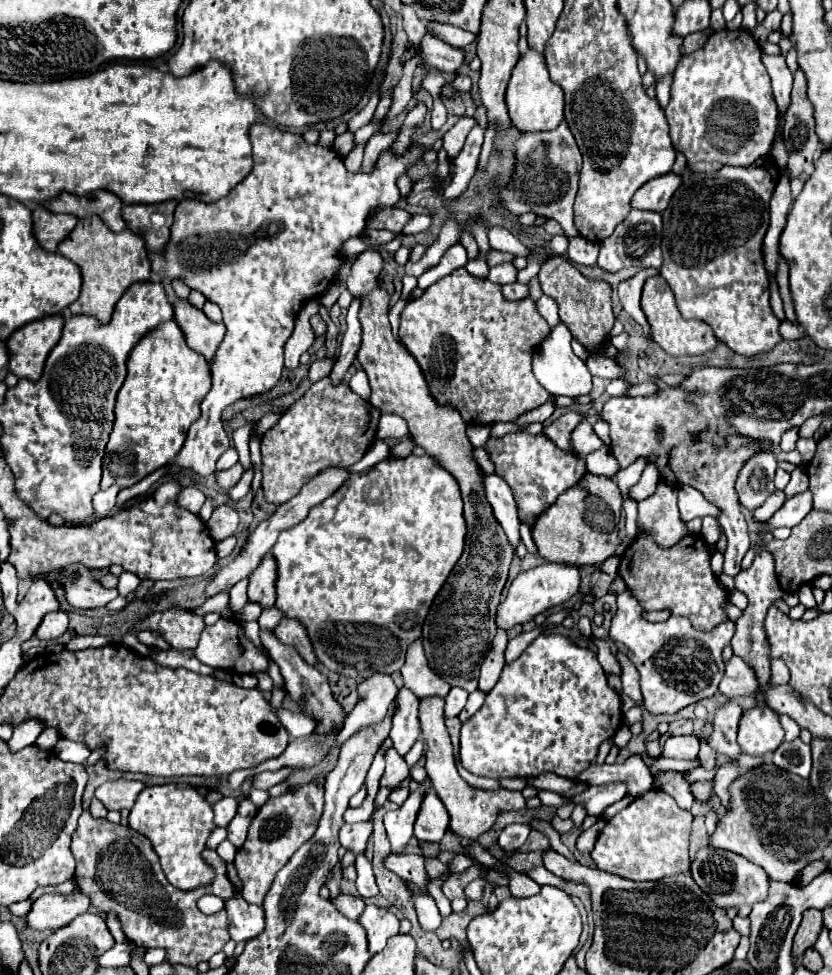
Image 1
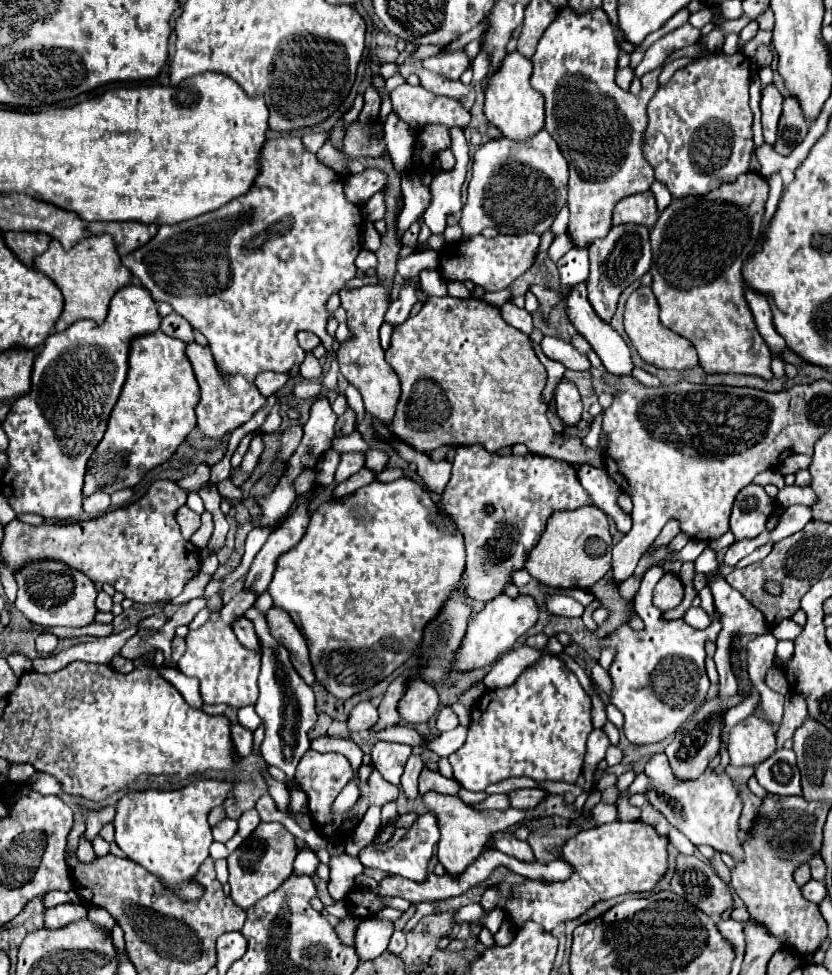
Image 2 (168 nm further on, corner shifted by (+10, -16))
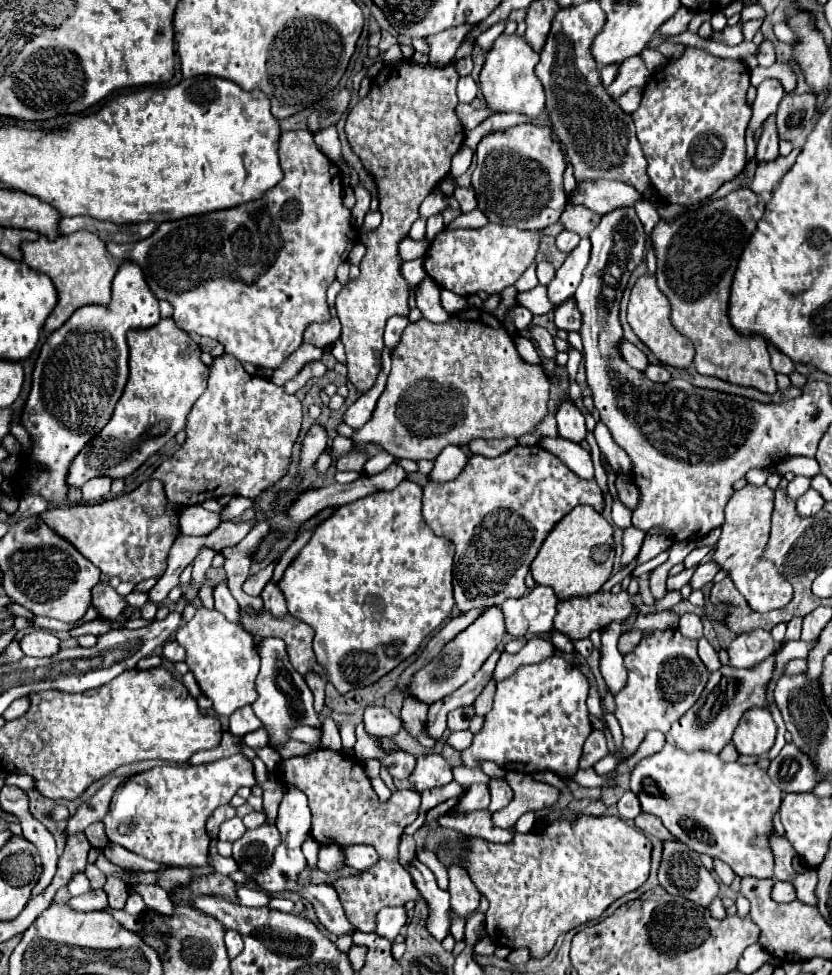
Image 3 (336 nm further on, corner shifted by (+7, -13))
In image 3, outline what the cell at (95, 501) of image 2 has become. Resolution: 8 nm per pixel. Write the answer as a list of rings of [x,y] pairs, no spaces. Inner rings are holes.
[[[96,477],[96,479],[92,479],[90,483],[86,483],[86,485],[82,487],[82,497],[84,497],[88,503],[98,503],[98,501],[106,499],[106,495],[110,493],[110,483],[112,483],[112,479]]]

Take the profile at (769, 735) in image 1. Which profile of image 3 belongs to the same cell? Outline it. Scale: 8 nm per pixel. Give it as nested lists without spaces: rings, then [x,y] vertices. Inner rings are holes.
[[[752,707],[748,709],[736,731],[734,731],[734,747],[742,755],[756,755],[762,757],[770,751],[776,739],[776,725],[772,715],[764,707]]]

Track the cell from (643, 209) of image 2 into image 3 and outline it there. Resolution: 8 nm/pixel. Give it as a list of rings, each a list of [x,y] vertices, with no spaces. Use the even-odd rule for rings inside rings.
[[[586,181],[576,187],[570,203],[580,203],[598,215],[612,213],[612,209],[622,209],[624,205],[636,205],[642,201],[642,195],[636,193],[630,185],[620,181]]]

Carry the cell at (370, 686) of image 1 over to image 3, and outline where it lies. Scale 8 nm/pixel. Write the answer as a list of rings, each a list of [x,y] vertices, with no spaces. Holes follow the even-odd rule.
[[[370,705],[364,711],[364,727],[370,735],[378,737],[392,737],[398,733],[402,721],[394,717],[386,707],[380,705]]]

